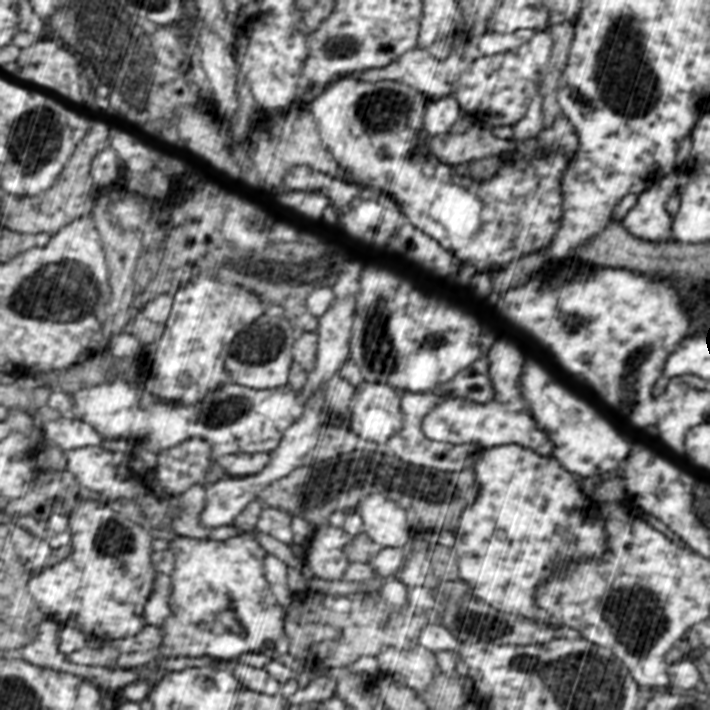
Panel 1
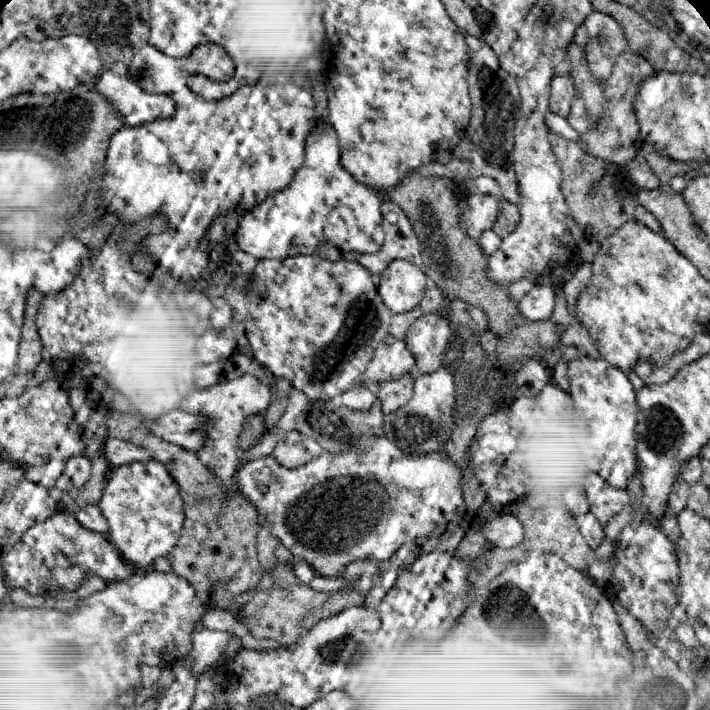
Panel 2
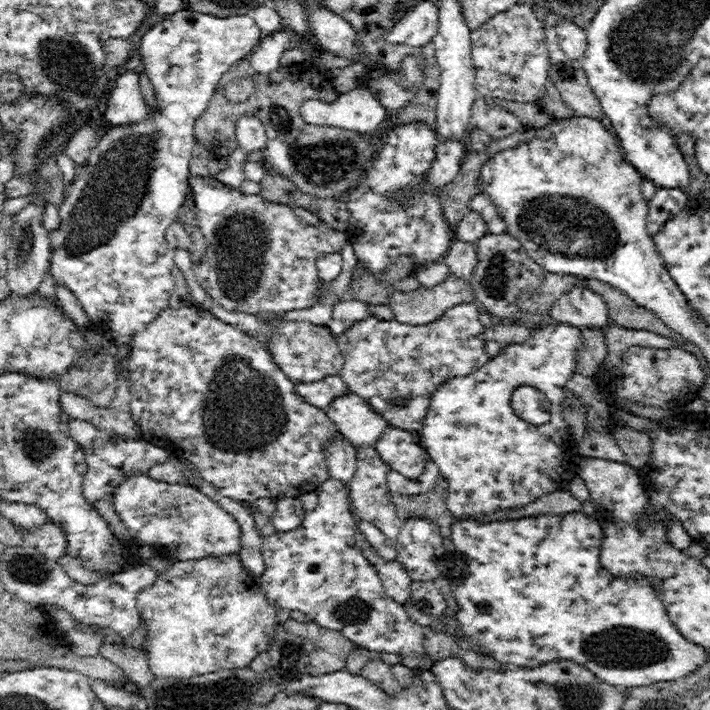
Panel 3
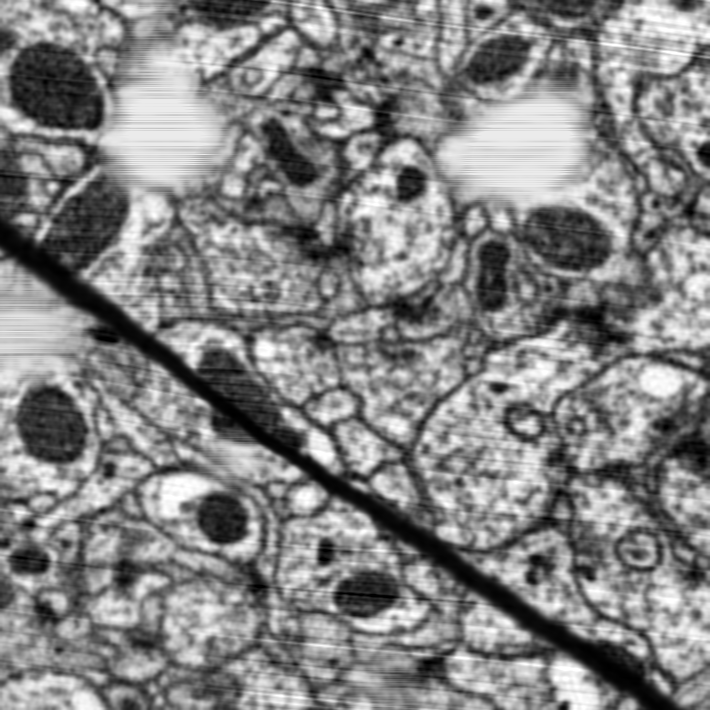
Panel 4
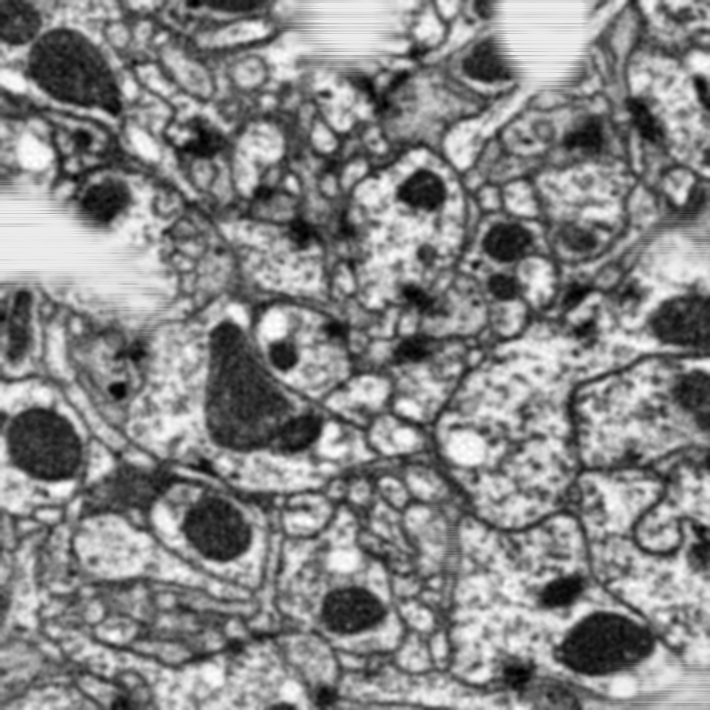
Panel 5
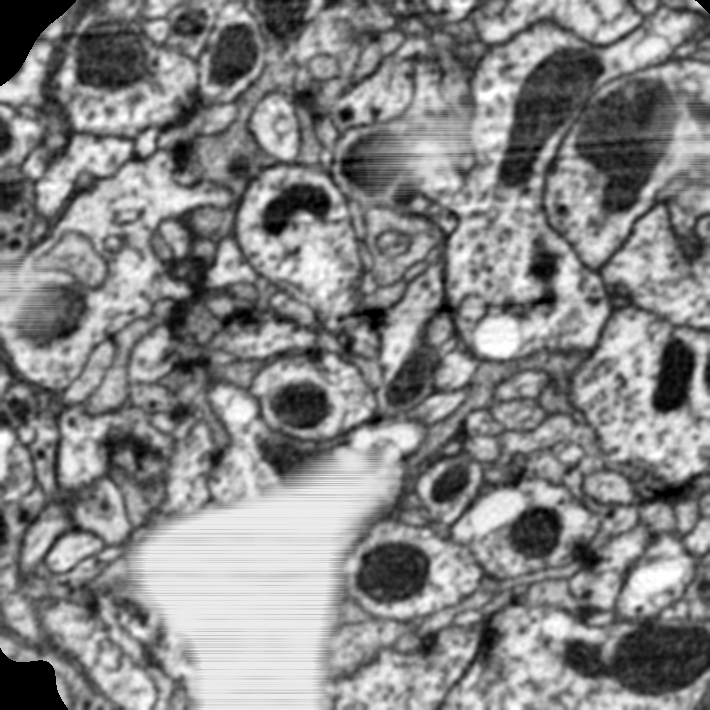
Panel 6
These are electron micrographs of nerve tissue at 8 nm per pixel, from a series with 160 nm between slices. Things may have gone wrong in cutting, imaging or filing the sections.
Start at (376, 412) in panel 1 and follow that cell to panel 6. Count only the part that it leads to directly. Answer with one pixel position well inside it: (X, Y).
(529, 384)

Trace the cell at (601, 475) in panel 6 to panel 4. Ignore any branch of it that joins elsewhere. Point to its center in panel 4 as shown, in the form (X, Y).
(420, 574)

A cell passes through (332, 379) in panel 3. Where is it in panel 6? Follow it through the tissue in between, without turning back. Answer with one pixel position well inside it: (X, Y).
(408, 362)

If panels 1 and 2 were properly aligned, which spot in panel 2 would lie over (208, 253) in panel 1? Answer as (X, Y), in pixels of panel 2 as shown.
(394, 529)

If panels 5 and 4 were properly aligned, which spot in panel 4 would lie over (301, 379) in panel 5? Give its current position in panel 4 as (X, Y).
(292, 391)

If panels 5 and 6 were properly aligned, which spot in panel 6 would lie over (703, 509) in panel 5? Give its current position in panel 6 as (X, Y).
(704, 203)

